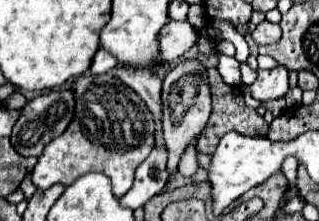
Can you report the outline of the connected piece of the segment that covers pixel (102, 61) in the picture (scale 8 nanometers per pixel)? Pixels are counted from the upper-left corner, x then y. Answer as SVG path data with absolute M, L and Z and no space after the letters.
M100 47L94 61L92 61L92 65L90 65L90 73L100 75L100 73L110 71L110 67L116 67L116 65L118 65L118 59L114 59L114 55L110 55L110 51Z

